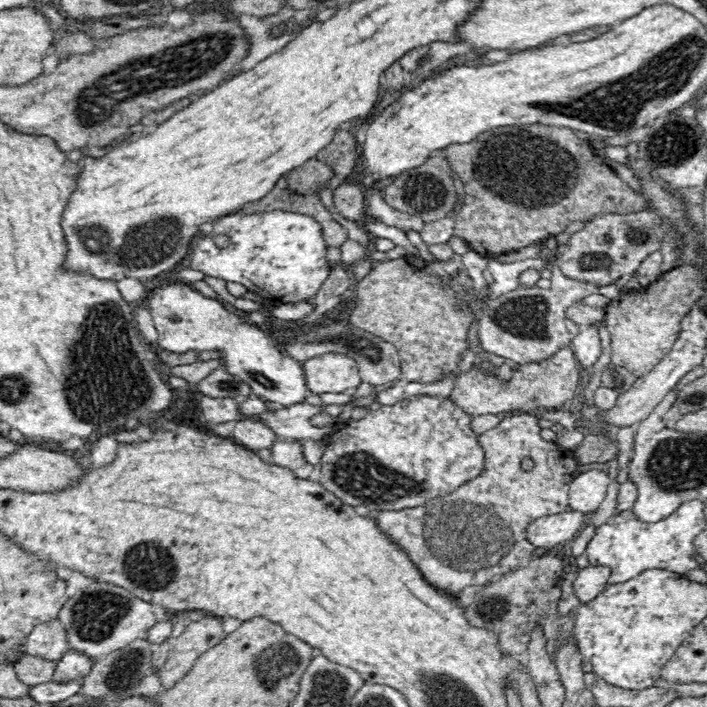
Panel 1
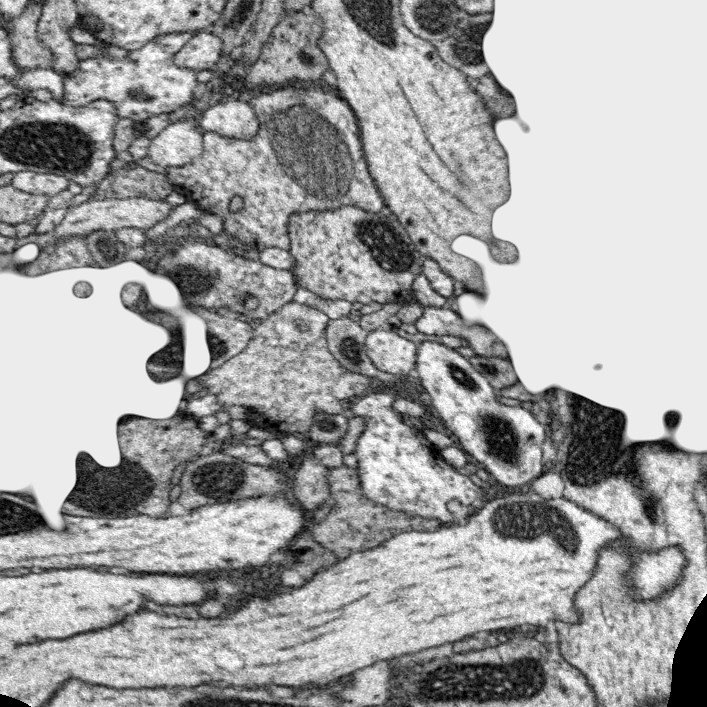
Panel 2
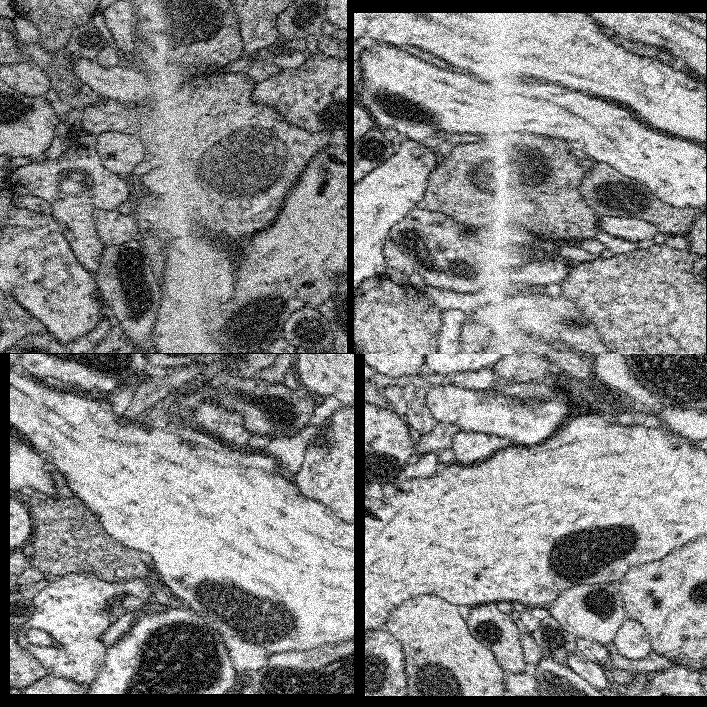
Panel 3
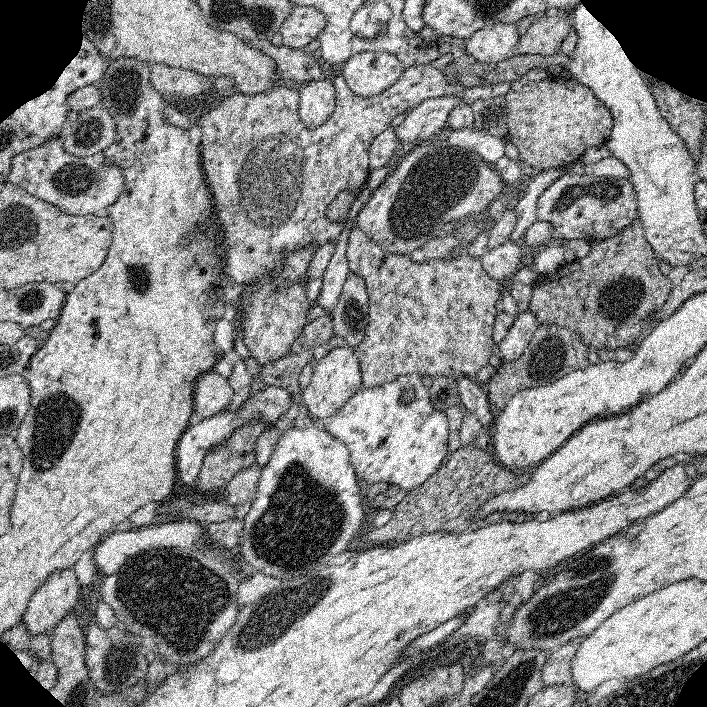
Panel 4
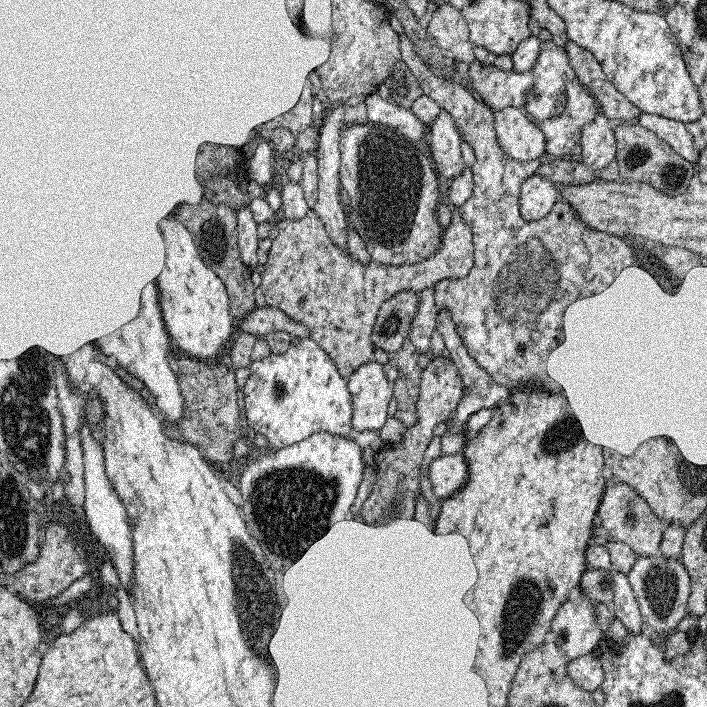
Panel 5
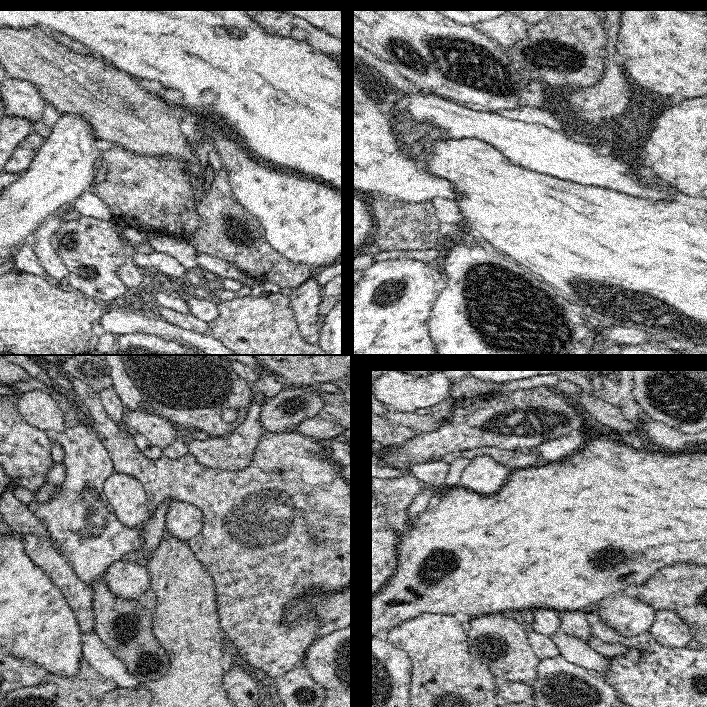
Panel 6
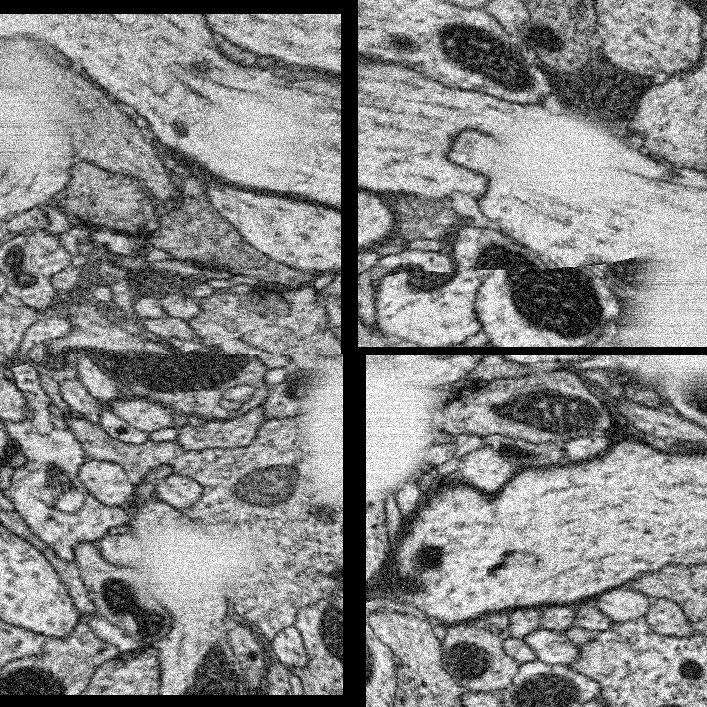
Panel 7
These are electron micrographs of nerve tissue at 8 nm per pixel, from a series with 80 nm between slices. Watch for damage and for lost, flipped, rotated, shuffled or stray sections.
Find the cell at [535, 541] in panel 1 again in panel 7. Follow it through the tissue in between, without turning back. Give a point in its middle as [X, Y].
[180, 491]

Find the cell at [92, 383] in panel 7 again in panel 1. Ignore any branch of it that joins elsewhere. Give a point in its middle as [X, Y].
[586, 346]

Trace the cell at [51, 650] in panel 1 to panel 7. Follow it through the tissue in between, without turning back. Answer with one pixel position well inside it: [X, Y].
[668, 617]

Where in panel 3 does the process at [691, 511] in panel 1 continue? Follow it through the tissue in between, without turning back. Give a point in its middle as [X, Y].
[75, 182]

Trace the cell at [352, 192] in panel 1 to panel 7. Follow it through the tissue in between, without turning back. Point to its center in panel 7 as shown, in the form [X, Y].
[304, 298]

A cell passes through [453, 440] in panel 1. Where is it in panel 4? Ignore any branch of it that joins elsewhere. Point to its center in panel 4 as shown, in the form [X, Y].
[274, 312]

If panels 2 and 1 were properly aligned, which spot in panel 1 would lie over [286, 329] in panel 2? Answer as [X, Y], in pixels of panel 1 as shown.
[445, 357]

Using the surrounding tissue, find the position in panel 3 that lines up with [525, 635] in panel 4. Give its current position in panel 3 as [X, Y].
[148, 373]

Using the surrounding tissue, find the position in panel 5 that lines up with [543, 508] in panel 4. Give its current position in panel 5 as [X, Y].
[120, 353]

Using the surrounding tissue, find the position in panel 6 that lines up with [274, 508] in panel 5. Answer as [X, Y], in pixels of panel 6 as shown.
[510, 294]

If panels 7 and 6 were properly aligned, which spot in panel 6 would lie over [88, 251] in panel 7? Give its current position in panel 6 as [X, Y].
[138, 247]

